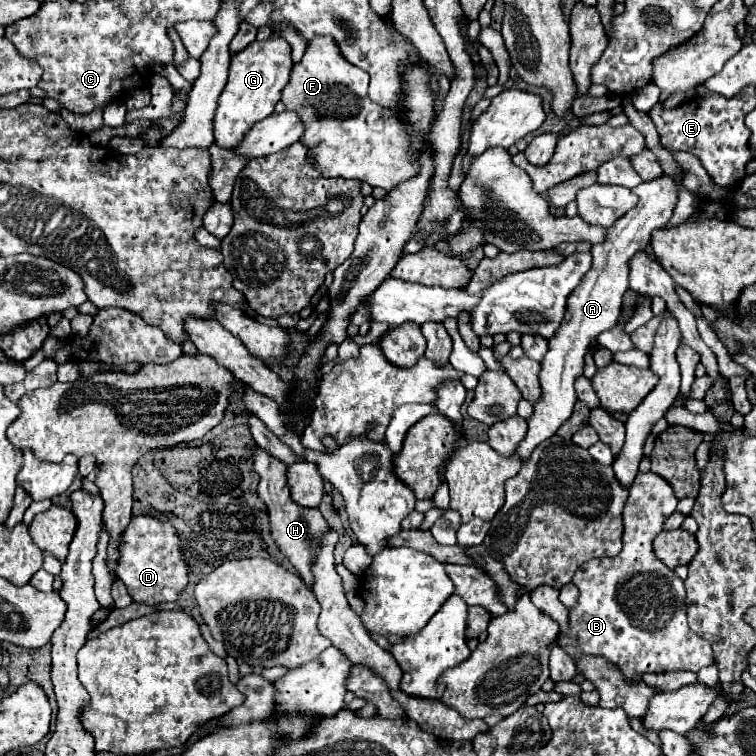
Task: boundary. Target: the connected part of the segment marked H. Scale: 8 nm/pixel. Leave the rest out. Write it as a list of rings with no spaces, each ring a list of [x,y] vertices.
[[[256,447],[252,453],[252,469],[260,475],[258,483],[258,495],[266,503],[266,511],[270,515],[270,529],[272,529],[272,539],[280,547],[280,551],[290,559],[290,563],[300,571],[300,577],[312,585],[314,577],[310,571],[310,561],[312,561],[312,551],[316,547],[316,539],[322,531],[326,531],[328,523],[322,519],[318,509],[304,509],[298,507],[290,499],[290,491],[286,485],[286,463],[278,463],[268,451],[262,451],[262,447]]]

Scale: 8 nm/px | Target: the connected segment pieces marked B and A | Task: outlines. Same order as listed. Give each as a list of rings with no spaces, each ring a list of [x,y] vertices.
[[[638,473],[638,477],[634,479],[634,483],[630,485],[630,495],[628,495],[628,501],[626,501],[626,507],[624,507],[624,535],[622,535],[622,543],[624,543],[624,547],[622,547],[622,551],[620,551],[616,557],[610,557],[610,559],[606,559],[606,557],[604,557],[604,559],[592,559],[592,561],[584,563],[584,565],[574,573],[572,583],[578,587],[580,597],[578,597],[578,605],[570,609],[570,631],[568,631],[568,635],[558,639],[558,643],[560,643],[560,645],[562,645],[570,655],[572,655],[572,637],[574,637],[576,643],[578,643],[578,647],[580,647],[580,651],[590,653],[590,655],[602,655],[602,657],[606,657],[610,663],[618,665],[618,667],[622,669],[622,673],[624,673],[630,681],[632,681],[634,673],[700,671],[702,667],[714,663],[714,651],[712,651],[710,643],[706,643],[706,639],[702,639],[700,635],[696,635],[696,633],[688,627],[688,621],[686,621],[686,603],[684,603],[684,599],[686,599],[684,581],[682,581],[682,579],[680,579],[672,569],[668,569],[666,565],[662,565],[660,559],[658,559],[658,557],[654,555],[654,551],[652,551],[652,541],[654,541],[654,537],[662,531],[664,521],[666,521],[666,519],[676,511],[676,503],[678,503],[678,499],[674,497],[674,491],[670,489],[670,483],[668,483],[666,479],[662,479],[660,475],[654,475],[654,473]]]
[[[660,175],[658,179],[644,181],[632,191],[638,195],[638,205],[630,209],[622,219],[618,219],[610,229],[604,243],[592,247],[592,267],[584,275],[582,283],[570,293],[566,317],[562,327],[558,329],[556,337],[550,339],[550,349],[546,357],[542,359],[542,371],[540,371],[540,387],[542,397],[540,403],[534,405],[534,413],[528,419],[528,433],[518,445],[518,455],[522,461],[526,461],[532,453],[532,449],[552,437],[558,427],[572,415],[576,393],[574,393],[574,381],[578,375],[582,375],[584,367],[584,355],[586,347],[592,337],[598,337],[602,331],[612,329],[616,319],[620,317],[620,305],[622,297],[628,289],[628,261],[632,255],[640,249],[644,249],[650,243],[650,233],[658,227],[664,227],[668,219],[672,217],[672,211],[678,203],[678,189],[680,181],[668,175]]]

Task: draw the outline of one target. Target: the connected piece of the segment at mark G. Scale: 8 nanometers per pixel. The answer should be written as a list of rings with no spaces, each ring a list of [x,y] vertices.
[[[278,35],[262,43],[250,43],[246,49],[232,55],[228,83],[218,97],[218,111],[214,115],[214,139],[220,147],[234,149],[256,121],[262,121],[274,111],[280,101],[280,91],[290,81],[290,69],[292,49]]]

